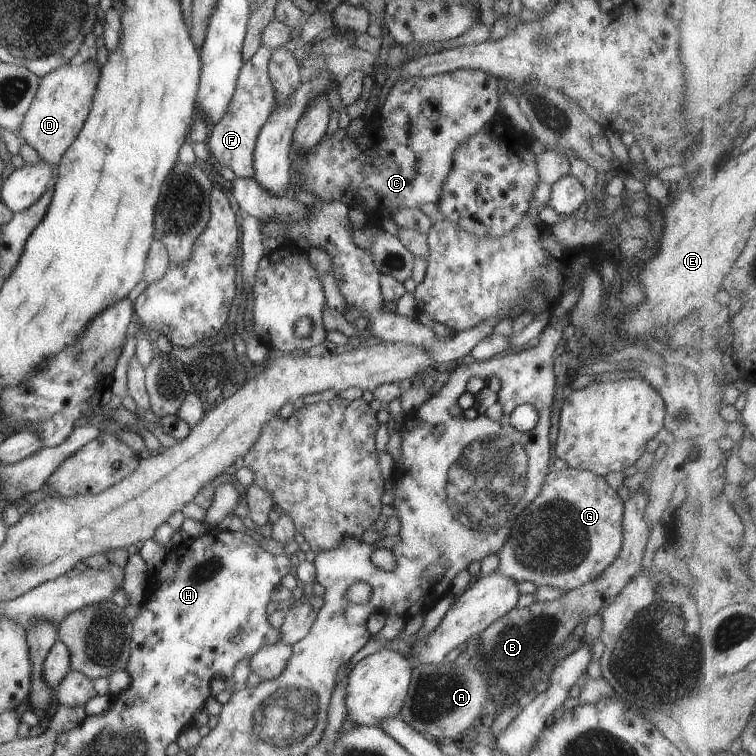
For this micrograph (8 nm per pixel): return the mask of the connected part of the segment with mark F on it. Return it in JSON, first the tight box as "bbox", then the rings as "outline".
{"bbox":[207,45,276,179],"outline":[[[262,45],[247,61],[242,62],[236,79],[236,88],[226,109],[225,115],[219,120],[207,137],[207,149],[221,166],[226,166],[233,171],[235,177],[245,179],[254,178],[252,166],[254,145],[269,117],[272,107],[276,102],[271,82],[268,78],[268,59],[271,52]]]}

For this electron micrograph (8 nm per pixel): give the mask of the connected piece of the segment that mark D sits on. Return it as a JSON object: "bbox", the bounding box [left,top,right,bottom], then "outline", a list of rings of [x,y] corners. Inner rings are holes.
{"bbox":[17,59,99,166],"outline":[[[74,59],[39,78],[17,136],[45,163],[57,166],[65,150],[74,142],[90,110],[99,74],[98,65],[93,60]]]}

